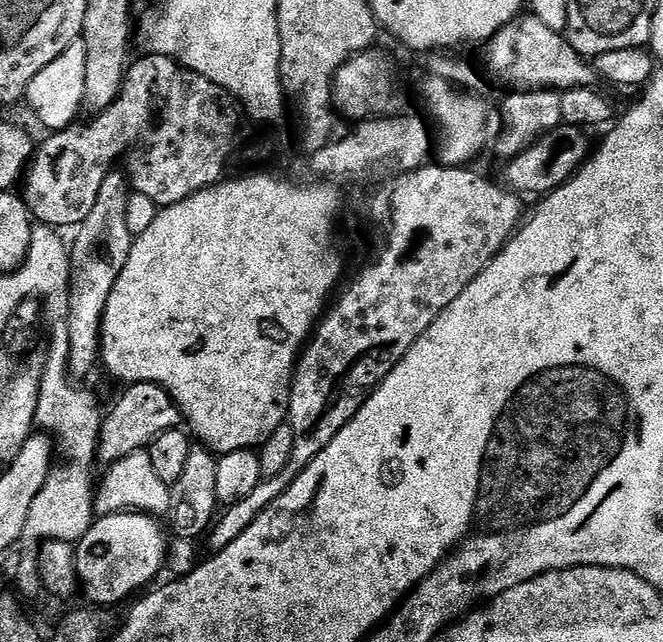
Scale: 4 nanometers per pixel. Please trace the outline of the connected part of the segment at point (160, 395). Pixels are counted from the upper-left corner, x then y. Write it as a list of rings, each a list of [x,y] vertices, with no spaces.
[[[141,382],[125,389],[120,396],[120,401],[109,412],[107,410],[101,422],[99,448],[96,450],[95,459],[100,464],[104,463],[104,466],[147,449],[157,436],[177,427],[182,420],[180,410],[172,401],[172,397],[159,384]]]

